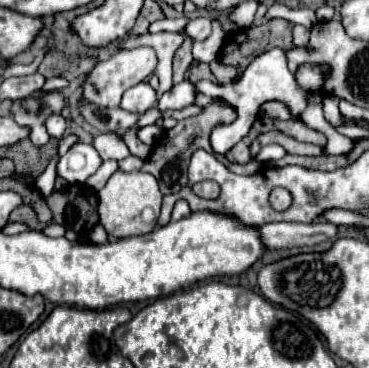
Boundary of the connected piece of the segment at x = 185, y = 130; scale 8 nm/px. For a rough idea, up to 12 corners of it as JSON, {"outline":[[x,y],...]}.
{"outline":[[220,100],[180,120],[154,146],[142,170],[162,194],[186,184],[192,152],[212,152],[210,130],[236,110]]}

